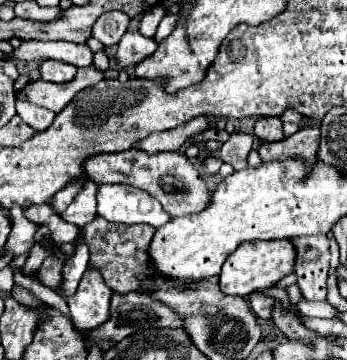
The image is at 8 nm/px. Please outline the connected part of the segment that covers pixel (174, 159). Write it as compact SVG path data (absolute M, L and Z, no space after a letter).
M128 149L122 153L98 153L96 157L88 157L88 161L84 161L84 175L88 179L96 177L94 183L98 185L126 183L132 187L140 187L152 197L156 197L172 217L200 213L200 209L204 209L210 197L204 175L194 167L194 163L186 155L180 153L148 155L138 149Z

